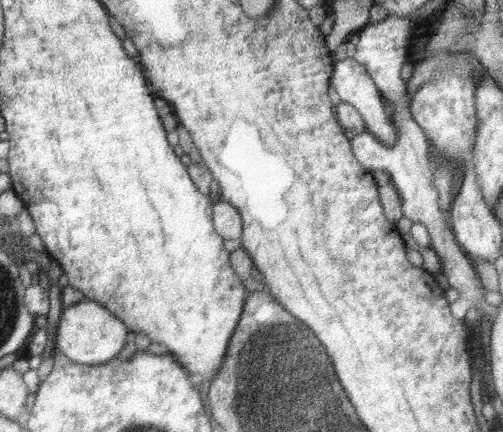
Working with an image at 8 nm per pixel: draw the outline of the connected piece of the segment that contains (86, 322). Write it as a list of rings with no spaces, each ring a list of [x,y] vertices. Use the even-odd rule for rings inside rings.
[[[85,299],[63,310],[57,331],[56,347],[63,350],[72,360],[82,364],[92,366],[108,364],[126,348],[130,331],[131,327],[124,322],[124,319],[118,318],[106,306]]]

